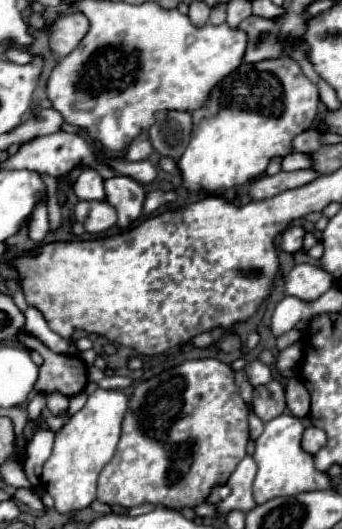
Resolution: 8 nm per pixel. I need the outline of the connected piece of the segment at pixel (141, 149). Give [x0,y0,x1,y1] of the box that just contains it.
[127,131,153,161]

